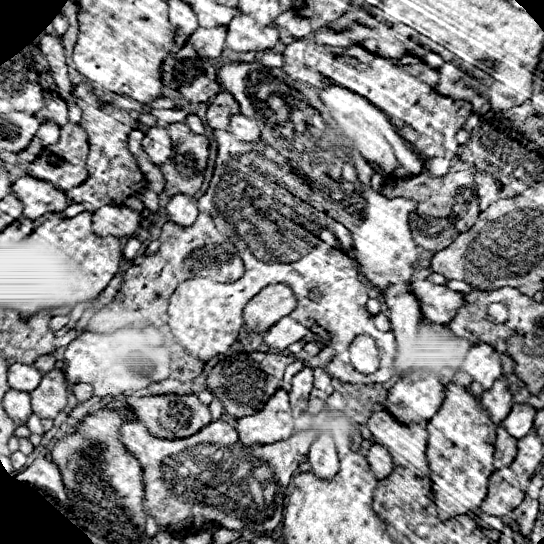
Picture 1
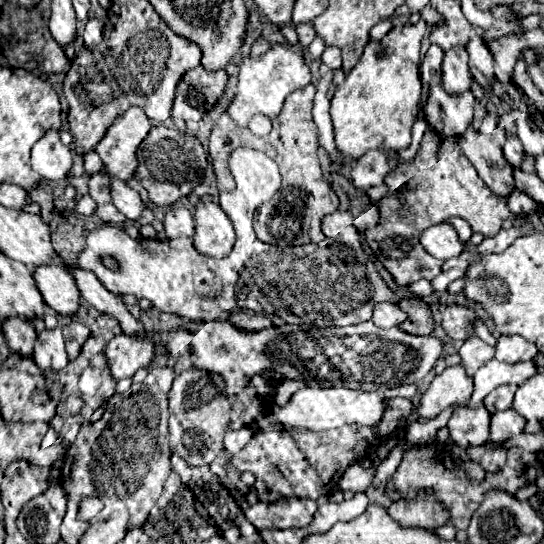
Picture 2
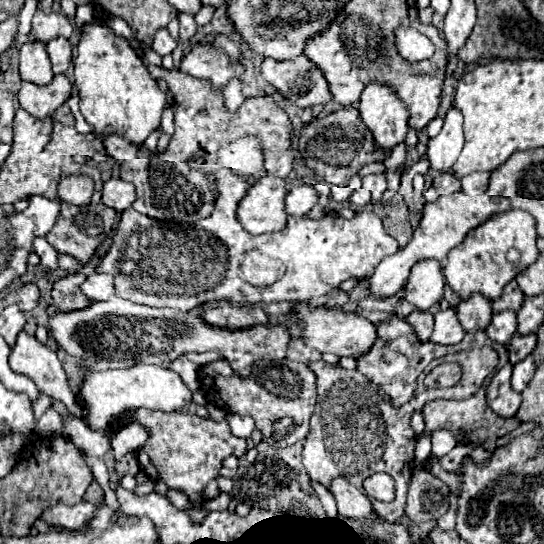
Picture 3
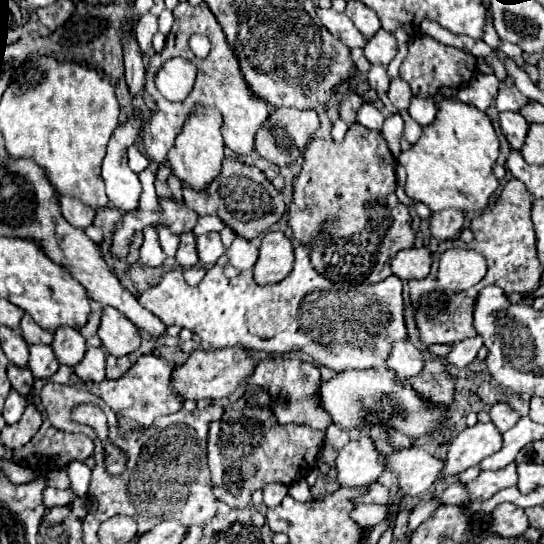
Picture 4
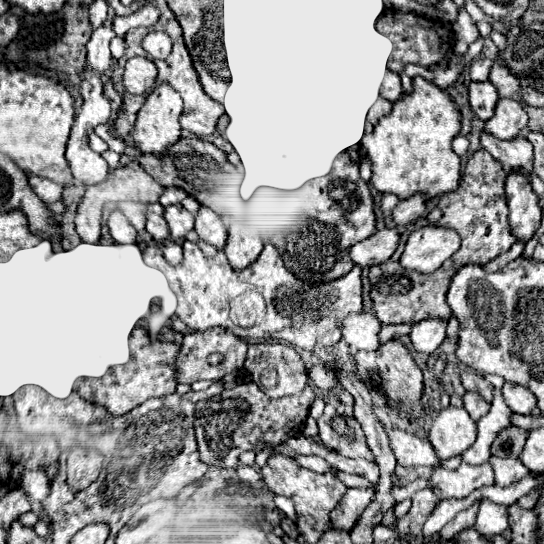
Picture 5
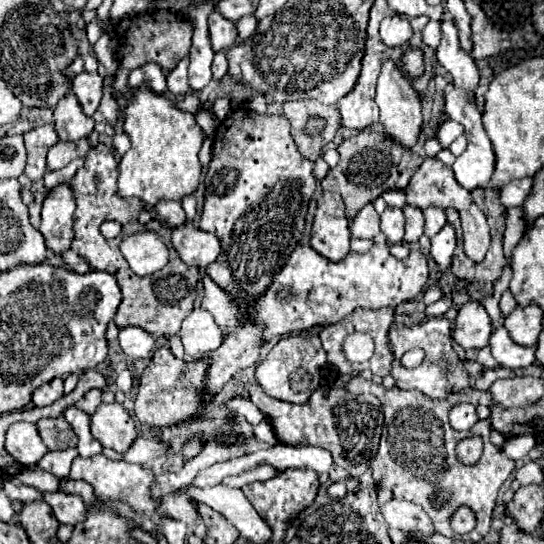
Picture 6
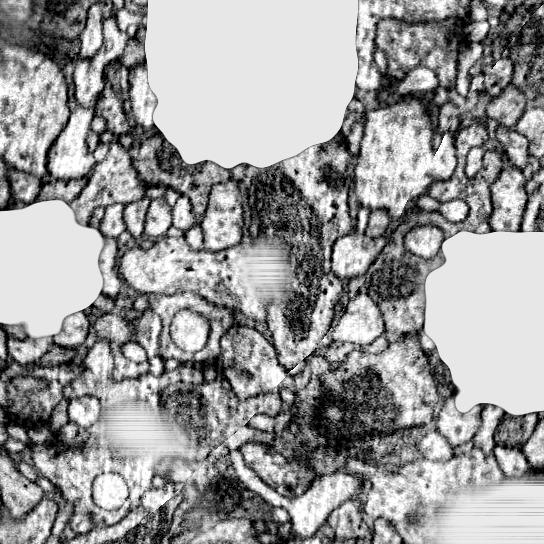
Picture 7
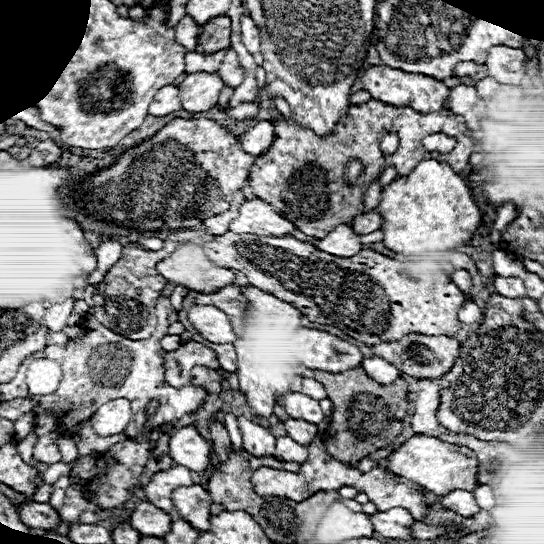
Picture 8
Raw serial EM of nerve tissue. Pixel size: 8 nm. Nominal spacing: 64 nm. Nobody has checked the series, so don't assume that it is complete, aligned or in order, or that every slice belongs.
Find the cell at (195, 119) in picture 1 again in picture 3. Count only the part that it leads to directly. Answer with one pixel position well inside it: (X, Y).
(66, 263)

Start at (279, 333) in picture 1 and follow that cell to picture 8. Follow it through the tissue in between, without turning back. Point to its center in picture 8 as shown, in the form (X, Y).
(315, 389)

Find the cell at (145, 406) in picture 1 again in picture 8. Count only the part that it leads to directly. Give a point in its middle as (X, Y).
(429, 357)

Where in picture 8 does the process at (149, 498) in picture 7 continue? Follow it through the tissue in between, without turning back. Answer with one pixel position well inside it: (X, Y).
(52, 319)

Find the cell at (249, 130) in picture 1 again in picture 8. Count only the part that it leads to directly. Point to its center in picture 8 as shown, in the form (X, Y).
(257, 218)

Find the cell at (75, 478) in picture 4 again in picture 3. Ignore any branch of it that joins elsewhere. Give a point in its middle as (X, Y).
(422, 450)

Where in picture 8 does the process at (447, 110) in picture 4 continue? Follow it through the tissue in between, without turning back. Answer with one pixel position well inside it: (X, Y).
(428, 209)

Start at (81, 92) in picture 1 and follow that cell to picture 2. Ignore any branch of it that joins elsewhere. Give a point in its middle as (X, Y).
(444, 184)

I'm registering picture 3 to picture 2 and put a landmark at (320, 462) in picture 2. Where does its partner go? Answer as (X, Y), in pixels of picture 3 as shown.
(162, 448)

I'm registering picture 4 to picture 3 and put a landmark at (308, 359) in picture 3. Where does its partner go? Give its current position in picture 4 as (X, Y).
(216, 408)

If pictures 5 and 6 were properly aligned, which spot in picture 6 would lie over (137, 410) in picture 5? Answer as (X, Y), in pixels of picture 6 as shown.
(434, 404)

